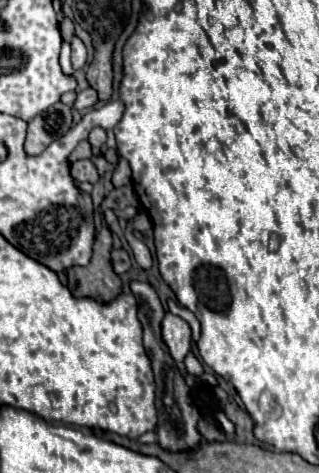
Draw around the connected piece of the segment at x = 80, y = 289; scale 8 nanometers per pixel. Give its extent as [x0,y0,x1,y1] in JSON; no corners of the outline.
[68,216,122,302]

